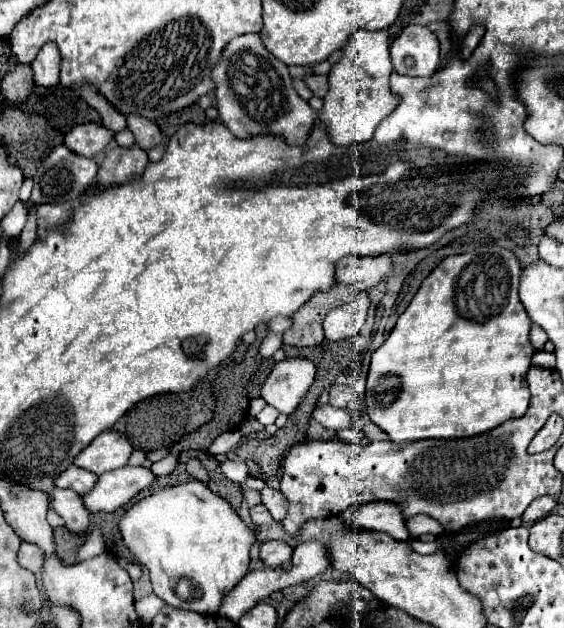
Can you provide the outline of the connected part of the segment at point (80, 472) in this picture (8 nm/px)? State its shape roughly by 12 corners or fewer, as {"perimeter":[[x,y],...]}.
{"perimeter":[[69,466],[55,480],[57,488],[87,494],[99,480],[89,470]]}

